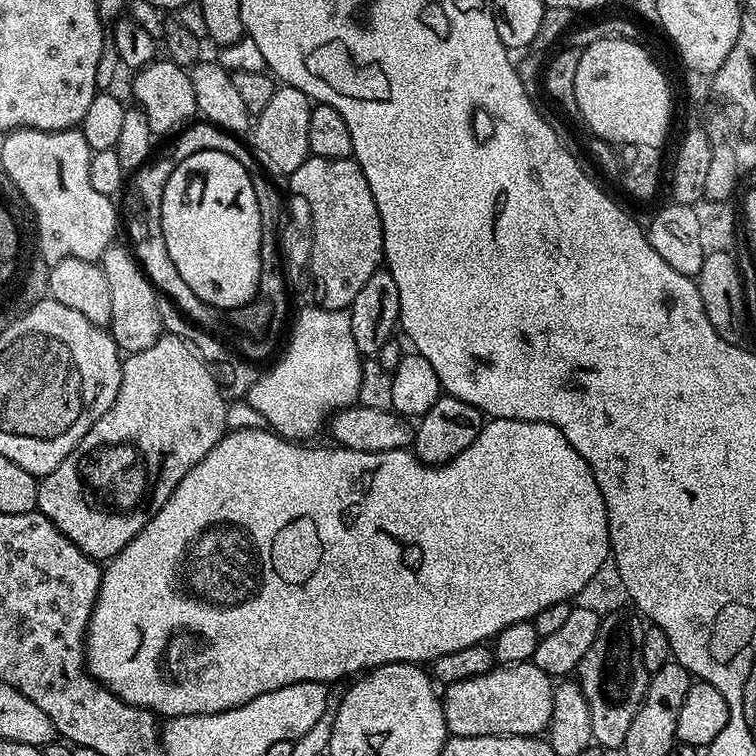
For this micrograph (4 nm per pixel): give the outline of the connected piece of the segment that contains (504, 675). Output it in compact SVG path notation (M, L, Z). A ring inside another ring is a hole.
M531 662L493 666L486 674L447 685L442 692L444 717L454 736L540 736L547 733L554 706L553 677Z

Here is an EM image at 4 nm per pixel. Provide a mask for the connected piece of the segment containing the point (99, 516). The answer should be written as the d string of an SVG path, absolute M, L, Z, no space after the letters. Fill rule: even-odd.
M162 334L158 338L158 342L154 342L154 346L146 346L146 350L123 357L118 394L114 398L110 410L106 410L106 414L102 414L102 418L98 418L98 422L94 422L92 429L82 437L78 446L74 446L74 450L70 450L68 457L49 476L45 476L39 481L40 489L36 499L38 511L46 518L50 518L50 522L54 522L54 526L58 526L58 530L62 530L62 534L66 534L66 538L70 538L70 542L74 542L92 560L97 562L111 560L148 525L150 518L154 518L154 514L158 514L158 510L162 510L162 506L170 498L170 494L174 494L174 490L182 482L182 478L186 478L186 474L190 474L190 470L194 470L194 466L198 466L198 462L202 462L202 458L206 458L206 454L210 454L210 450L214 450L217 442L225 436L226 429L229 427L229 425L227 426L227 406L229 407L226 397L220 393L220 387L212 376L212 369L200 359L192 345L177 336Z

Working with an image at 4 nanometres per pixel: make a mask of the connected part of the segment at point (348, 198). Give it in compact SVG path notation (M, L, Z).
M309 155L291 176L296 180L296 188L300 188L300 192L312 200L312 208L316 212L316 280L320 280L324 308L335 312L347 309L354 298L358 298L358 290L362 290L362 286L366 286L366 282L370 282L373 274L381 271L384 264L382 222L374 194L370 194L370 182L366 182L366 174L362 174L355 159L331 160L314 155Z

